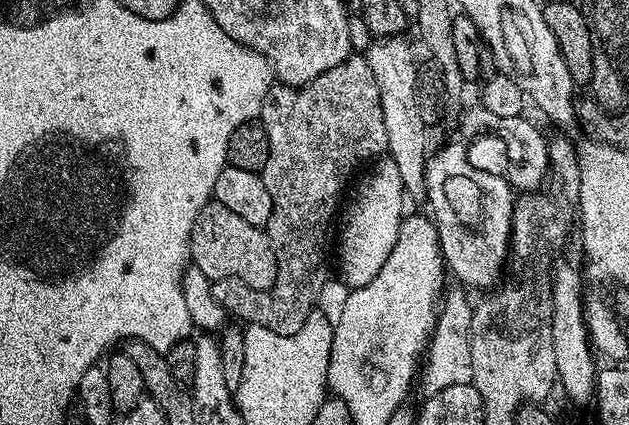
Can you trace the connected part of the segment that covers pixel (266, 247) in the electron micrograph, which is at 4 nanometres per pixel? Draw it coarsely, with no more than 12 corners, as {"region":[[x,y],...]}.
{"region":[[216,201],[203,205],[189,258],[209,280],[252,291],[277,279],[268,235]]}

